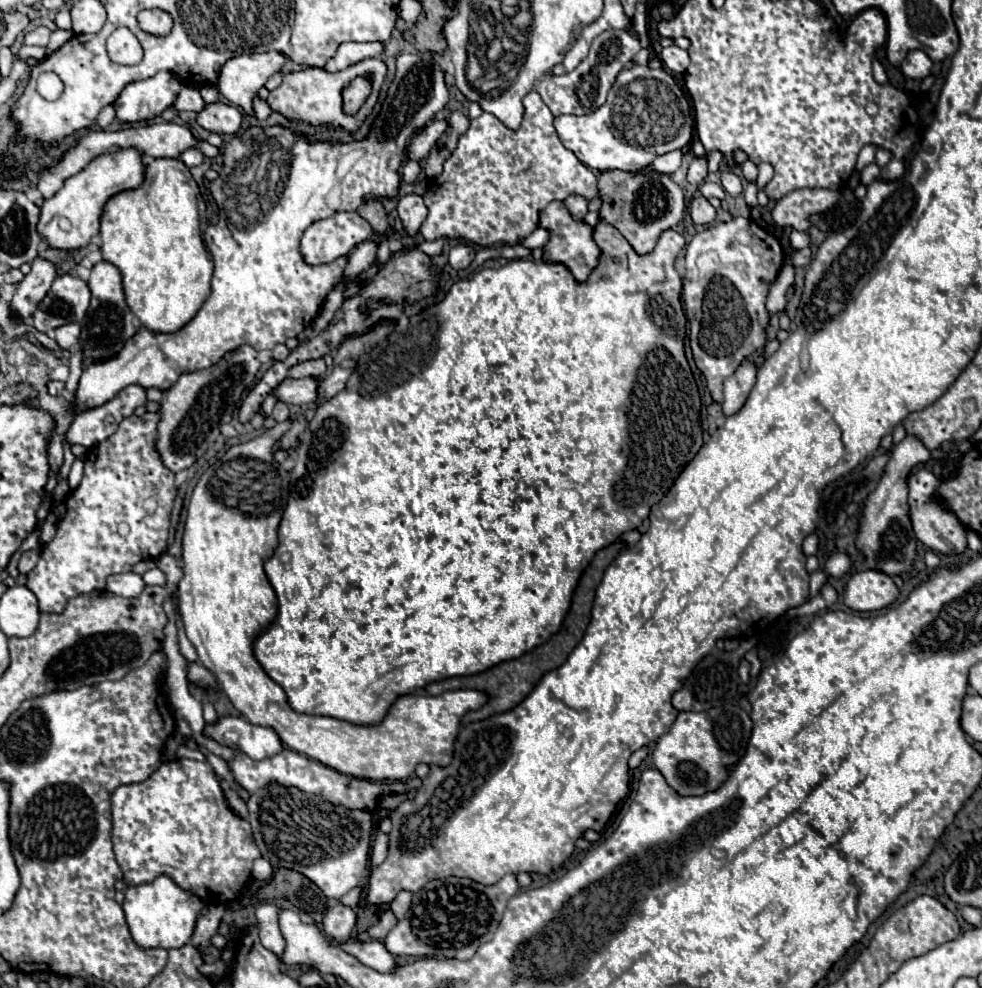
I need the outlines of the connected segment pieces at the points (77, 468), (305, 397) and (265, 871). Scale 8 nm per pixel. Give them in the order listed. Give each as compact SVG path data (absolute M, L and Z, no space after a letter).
M76 459L76 461L72 463L70 475L68 475L68 485L70 485L70 489L74 489L74 487L80 483L80 479L82 479L82 461Z
M288 377L274 389L274 393L284 403L292 403L292 405L314 403L318 397L318 379L312 379L312 377L290 379Z
M256 859L254 861L254 871L252 871L252 877L254 879L262 879L262 881L266 881L266 879L270 879L270 875L272 875L272 866L266 859Z

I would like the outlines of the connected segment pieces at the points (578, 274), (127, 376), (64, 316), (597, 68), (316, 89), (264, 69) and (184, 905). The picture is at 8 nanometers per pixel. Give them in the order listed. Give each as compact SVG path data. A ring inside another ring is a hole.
M552 201L550 205L546 205L546 209L542 209L538 227L546 229L550 233L548 243L542 247L542 251L544 251L542 259L546 263L566 265L578 283L586 283L590 273L598 267L600 255L602 255L602 249L598 249L598 243L594 241L594 227L590 227L584 221L576 221L560 201Z
M404 53L396 59L394 77L396 79L388 89L382 111L370 129L370 137L364 141L346 145L310 143L300 135L292 135L284 127L252 127L236 135L236 139L224 147L224 169L210 183L212 197L220 207L220 223L224 225L224 233L204 233L206 245L214 259L212 289L208 299L202 303L200 311L178 331L154 333L146 327L140 327L138 333L126 341L118 357L110 357L110 361L98 361L98 365L86 365L72 399L78 413L104 405L130 383L142 385L144 389L154 387L168 391L182 373L206 369L214 365L226 351L232 351L244 343L252 345L256 351L274 349L274 345L286 343L288 337L298 337L310 325L310 321L318 315L330 287L340 281L346 267L346 257L320 267L306 265L298 251L300 235L318 219L326 219L338 211L356 211L362 205L364 195L394 197L398 193L398 169L408 139L418 127L428 125L436 111L442 111L448 103L448 89L438 65L438 55Z
M58 275L48 295L40 301L32 315L32 325L50 333L66 323L80 323L90 305L90 289L86 281L72 275Z
M604 31L602 37L596 37L592 41L588 57L572 73L566 73L562 77L546 75L544 81L540 81L538 85L538 93L554 117L566 113L588 115L606 101L606 95L616 81L616 75L630 63L630 59L638 51L640 51L640 41L628 35L628 31Z
M370 57L370 59L364 59L360 63L354 63L342 71L336 71L336 73L330 73L326 69L318 69L318 67L308 67L304 71L298 71L298 73L286 73L280 87L276 87L274 91L270 91L268 95L268 105L272 111L280 113L282 117L286 117L288 121L298 121L298 123L308 123L312 127L332 127L332 129L344 129L346 133L356 133L362 123L368 119L368 115L372 113L374 105L378 103L378 95L380 95L380 89L384 85L384 79L388 75L388 67L382 59L378 57ZM364 73L372 73L374 75L374 85L372 85L372 93L368 97L368 101L362 105L362 109L358 111L358 115L354 117L348 117L342 113L340 109L340 91L344 89L344 85L350 83L350 79L358 77L358 75L364 75Z
M278 51L266 53L250 53L240 55L222 67L218 91L232 103L244 109L246 115L254 116L254 95L260 87L264 87L266 79L274 73L280 73L286 65L286 57Z
M158 875L150 883L142 885L130 885L124 891L124 903L122 903L132 939L140 947L162 947L162 949L180 949L186 945L194 933L194 925L198 919L198 913L204 909L204 901L182 889L172 877Z

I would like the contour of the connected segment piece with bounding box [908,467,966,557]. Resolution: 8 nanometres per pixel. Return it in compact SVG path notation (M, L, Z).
M924 467L912 471L908 479L908 505L915 537L926 547L930 547L934 553L940 553L946 557L962 555L966 551L966 531L958 523L958 519L936 501L936 487L938 487L938 481Z

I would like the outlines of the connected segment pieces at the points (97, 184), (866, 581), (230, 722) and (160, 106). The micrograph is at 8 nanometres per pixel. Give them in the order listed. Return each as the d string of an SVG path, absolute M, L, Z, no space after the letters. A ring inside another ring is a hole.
M124 149L124 151L116 151L108 155L98 155L80 173L68 177L64 181L64 187L52 199L44 201L44 205L40 207L38 235L52 249L72 251L72 249L86 247L100 229L100 215L102 215L104 203L112 195L124 189L140 187L142 179L144 179L144 165L142 165L142 155L136 149ZM62 219L70 223L68 229L62 227Z
M880 571L854 573L846 585L844 603L854 611L880 611L898 599L898 587Z
M220 717L214 725L206 725L204 735L230 749L240 749L256 761L282 751L282 741L274 729L252 725L242 717Z
M168 71L156 73L150 79L134 81L126 85L114 101L116 119L120 119L122 123L154 119L162 115L164 109L174 105L182 87L182 81Z

